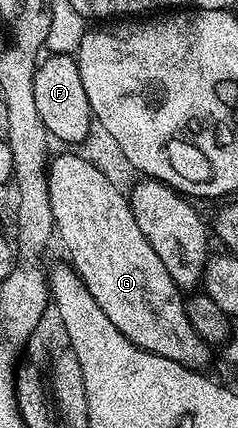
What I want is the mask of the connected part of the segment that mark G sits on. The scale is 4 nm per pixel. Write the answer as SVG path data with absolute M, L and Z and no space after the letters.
M65 150L62 156L54 155L47 165L53 211L51 224L61 235L61 244L69 255L68 263L87 286L91 298L99 302L99 310L103 310L103 314L107 314L107 318L111 318L111 322L115 322L117 329L135 346L151 354L171 358L171 362L179 362L184 368L200 369L205 366L201 364L209 360L210 345L191 330L185 310L186 297L171 274L167 274L167 266L163 266L159 254L151 250L151 242L143 238L143 230L139 230L139 222L135 222L128 195L120 192L91 161L73 152L76 151Z

